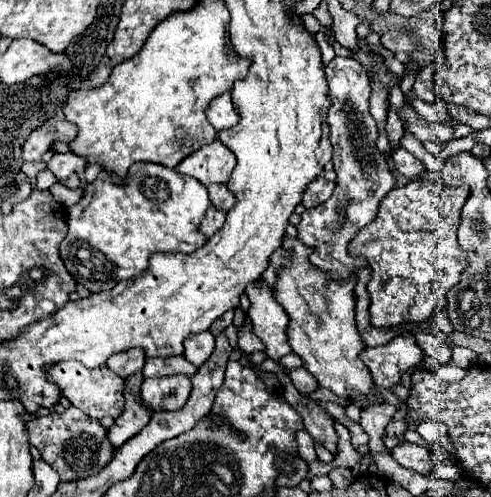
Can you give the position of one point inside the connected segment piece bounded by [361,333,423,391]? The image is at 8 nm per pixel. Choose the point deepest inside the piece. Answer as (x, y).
(387, 363)

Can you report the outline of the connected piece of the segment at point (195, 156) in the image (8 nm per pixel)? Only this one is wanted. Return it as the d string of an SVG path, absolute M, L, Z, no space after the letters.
M215 139L207 147L201 147L183 159L183 163L177 165L177 171L199 179L203 185L229 183L235 171L235 155Z

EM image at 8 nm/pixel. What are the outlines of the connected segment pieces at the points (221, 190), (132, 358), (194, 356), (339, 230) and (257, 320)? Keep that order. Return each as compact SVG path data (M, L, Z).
M211 185L207 187L209 189L209 197L211 197L211 203L217 211L223 211L227 213L233 205L235 205L235 197L231 197L231 191L227 189L227 185Z
M135 347L135 349L129 349L129 351L121 351L117 355L111 355L107 359L107 367L111 367L111 371L115 371L117 375L121 375L123 379L137 373L143 365L145 365L145 351Z
M203 331L203 333L191 335L191 339L187 339L183 357L187 357L195 367L201 367L209 359L213 347L215 347L215 337L209 331Z
M335 57L335 63L325 67L325 79L329 83L329 99L331 107L327 113L329 123L329 141L333 145L333 169L337 173L337 185L325 203L307 209L301 215L301 223L297 225L299 241L313 249L309 255L311 265L321 269L325 275L337 281L345 281L361 267L369 267L365 259L351 257L347 253L349 241L369 225L375 215L381 199L395 187L395 177L389 169L387 155L377 149L377 123L369 113L369 97L371 85L367 71L359 61L347 57Z
M255 281L247 285L247 293L251 299L249 317L253 321L255 335L263 341L267 349L267 357L279 359L287 353L291 353L291 347L287 343L287 325L289 317L285 309L273 299L267 285L263 281Z

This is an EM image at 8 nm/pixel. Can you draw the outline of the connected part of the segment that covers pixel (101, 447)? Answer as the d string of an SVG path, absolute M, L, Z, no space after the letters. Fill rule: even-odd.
M67 407L63 413L51 411L43 417L35 417L29 423L29 441L41 451L41 457L59 473L61 481L77 481L97 475L115 455L115 447L107 437L107 429L85 415L77 407Z

